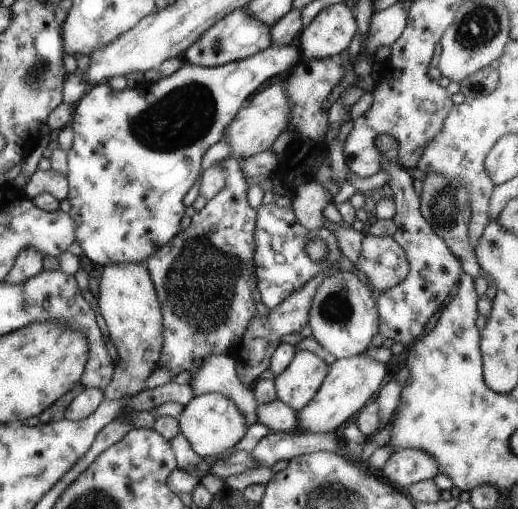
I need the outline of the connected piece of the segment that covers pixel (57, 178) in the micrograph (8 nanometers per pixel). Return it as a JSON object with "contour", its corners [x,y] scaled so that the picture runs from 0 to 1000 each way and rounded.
{"contour":[[[95,332],[93,336],[73,334],[56,348],[52,360],[41,367],[48,387],[64,395],[79,379],[97,379],[116,397],[133,387],[133,354],[122,340]]]}

